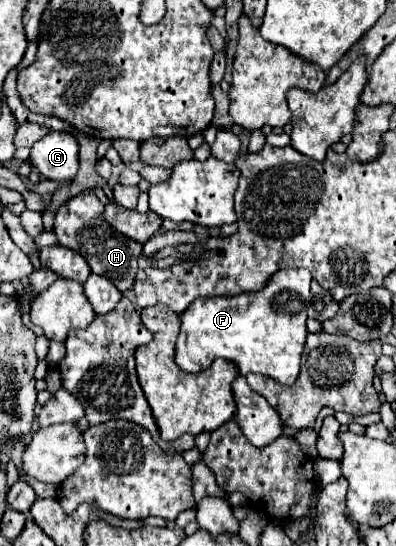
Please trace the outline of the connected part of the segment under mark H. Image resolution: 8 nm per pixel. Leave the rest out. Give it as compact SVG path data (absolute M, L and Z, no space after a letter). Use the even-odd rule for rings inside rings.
M86 189L80 195L68 199L68 203L64 203L56 211L54 231L58 235L60 245L84 255L92 273L104 275L118 287L120 293L126 293L134 287L134 279L136 279L136 271L138 271L138 257L142 255L142 245L134 239L114 233L114 229L110 231L102 213L104 213L102 201L94 195L92 189ZM94 223L102 223L102 225L94 225Z

